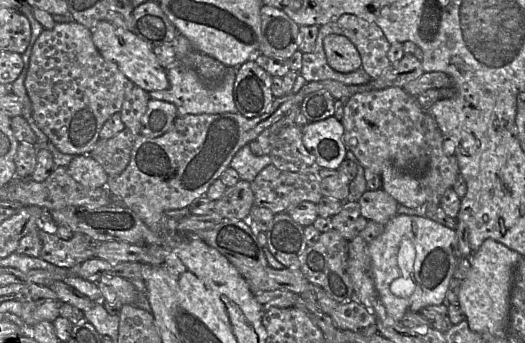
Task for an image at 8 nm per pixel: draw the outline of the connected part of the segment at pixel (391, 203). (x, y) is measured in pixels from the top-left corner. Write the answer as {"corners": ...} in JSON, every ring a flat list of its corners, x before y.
{"corners":[[383,189,367,190,358,200,360,211,367,220,386,225,397,215,398,202]]}

